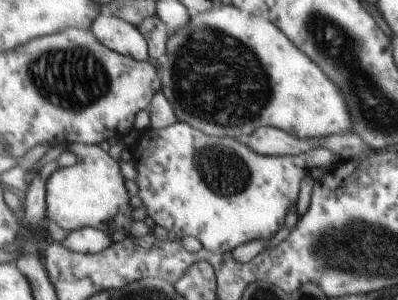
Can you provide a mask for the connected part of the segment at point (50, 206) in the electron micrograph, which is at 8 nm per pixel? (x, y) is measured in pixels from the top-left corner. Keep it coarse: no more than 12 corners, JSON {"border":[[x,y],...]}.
{"border":[[69,143],[45,180],[45,220],[134,237],[134,208],[99,145]]}

